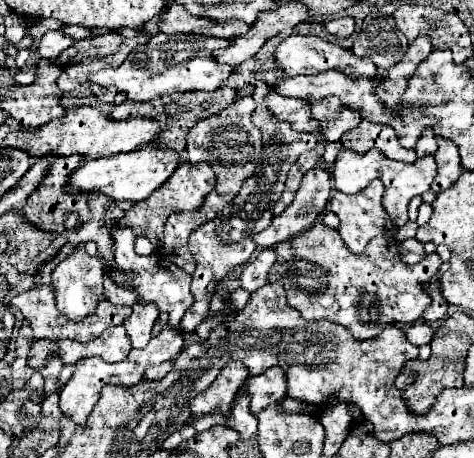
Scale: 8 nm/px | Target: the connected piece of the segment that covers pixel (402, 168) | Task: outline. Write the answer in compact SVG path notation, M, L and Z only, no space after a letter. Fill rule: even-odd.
M344 150L340 152L336 164L334 164L334 186L340 192L346 194L356 194L362 188L366 188L374 178L380 178L384 182L384 210L388 212L388 216L392 218L392 222L396 226L404 226L408 222L408 204L414 196L424 194L426 190L430 190L430 184L436 176L436 162L432 156L424 156L418 158L414 164L404 164L404 162L396 162L396 160L388 160L380 154L380 150L370 150L366 154L356 154L352 150Z

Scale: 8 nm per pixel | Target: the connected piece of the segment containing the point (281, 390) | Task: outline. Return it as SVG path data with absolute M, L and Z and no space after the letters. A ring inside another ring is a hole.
M270 368L264 374L250 376L242 390L250 396L250 412L258 414L268 404L276 404L286 396L286 376L282 368Z

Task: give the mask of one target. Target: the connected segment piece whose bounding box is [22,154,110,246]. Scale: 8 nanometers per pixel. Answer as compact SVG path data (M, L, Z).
M78 154L56 158L48 166L48 172L46 172L44 180L40 182L40 186L36 188L36 192L28 196L28 200L22 208L22 216L26 216L26 220L32 226L36 226L42 232L62 234L74 246L78 242L88 242L88 238L96 238L102 216L110 208L110 198L104 198L104 194L68 194L68 192L64 192L64 182L68 182L68 178L72 176L72 170L76 170L76 166L80 166L80 160L82 158Z

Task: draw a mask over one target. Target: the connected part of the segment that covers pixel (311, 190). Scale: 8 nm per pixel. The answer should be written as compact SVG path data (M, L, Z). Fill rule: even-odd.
M320 168L310 169L302 178L302 184L300 184L300 190L298 190L294 202L292 202L280 216L274 216L272 224L270 224L266 230L262 230L262 232L258 232L258 234L254 236L254 242L256 242L258 246L262 246L262 248L268 248L268 246L274 246L274 244L278 244L278 242L290 240L292 236L296 236L296 234L308 230L308 228L314 224L314 220L326 210L328 200L331 199L330 188L331 178L326 170Z

